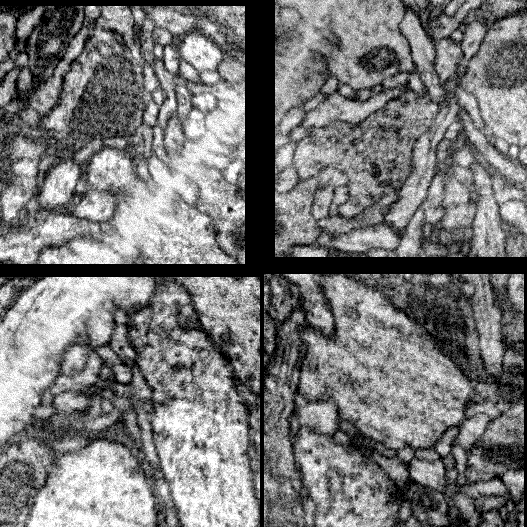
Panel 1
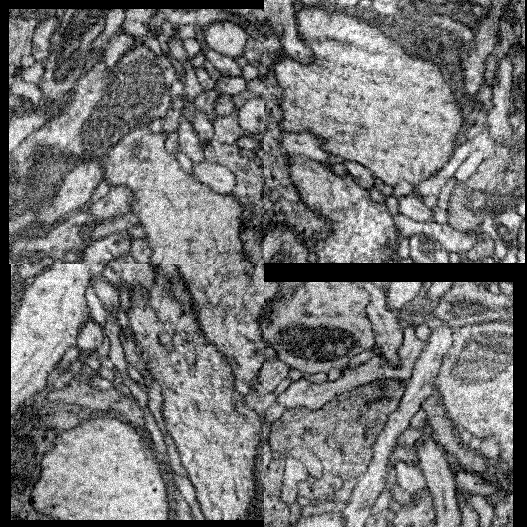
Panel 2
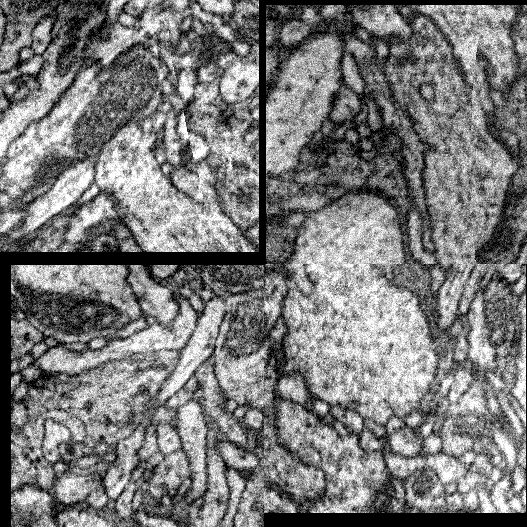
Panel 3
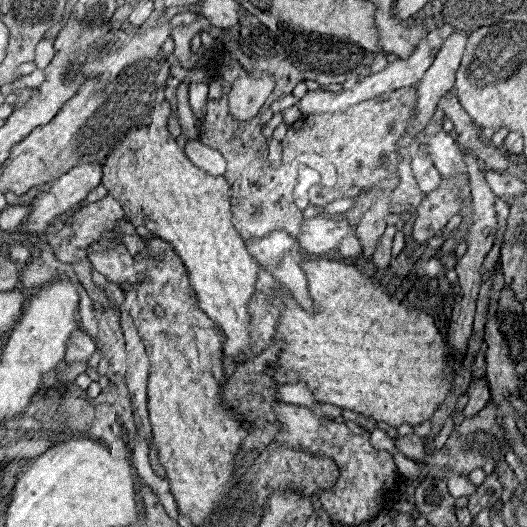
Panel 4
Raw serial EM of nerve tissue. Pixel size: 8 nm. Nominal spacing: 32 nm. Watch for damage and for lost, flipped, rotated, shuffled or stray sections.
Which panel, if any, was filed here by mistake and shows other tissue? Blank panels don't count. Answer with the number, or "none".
none

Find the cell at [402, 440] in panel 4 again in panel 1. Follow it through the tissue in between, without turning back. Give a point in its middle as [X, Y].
[433, 474]

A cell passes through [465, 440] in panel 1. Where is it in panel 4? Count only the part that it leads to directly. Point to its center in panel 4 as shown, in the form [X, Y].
[478, 394]

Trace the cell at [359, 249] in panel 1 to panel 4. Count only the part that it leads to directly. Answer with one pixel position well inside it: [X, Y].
[318, 235]

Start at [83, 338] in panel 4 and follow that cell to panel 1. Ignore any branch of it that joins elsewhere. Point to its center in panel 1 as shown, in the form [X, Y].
[76, 359]

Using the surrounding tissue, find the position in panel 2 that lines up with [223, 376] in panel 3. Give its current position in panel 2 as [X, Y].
[452, 407]

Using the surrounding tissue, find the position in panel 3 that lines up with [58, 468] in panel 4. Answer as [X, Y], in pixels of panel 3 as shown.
[335, 222]

